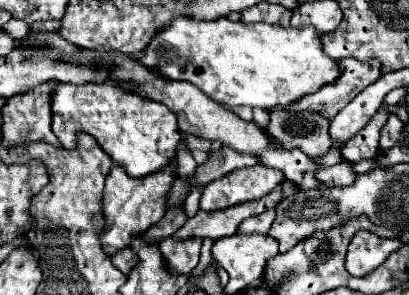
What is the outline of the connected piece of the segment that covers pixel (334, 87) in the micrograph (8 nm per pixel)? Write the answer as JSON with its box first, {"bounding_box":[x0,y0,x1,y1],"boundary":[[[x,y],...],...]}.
{"bounding_box":[288,58,380,118],"boundary":[[[356,58],[338,60],[340,74],[334,82],[322,86],[322,90],[314,94],[306,94],[306,98],[298,98],[298,102],[290,102],[288,110],[318,110],[318,114],[326,114],[326,118],[334,118],[338,110],[342,110],[348,102],[354,100],[358,92],[362,92],[368,84],[380,78],[380,62],[360,62]]]}

